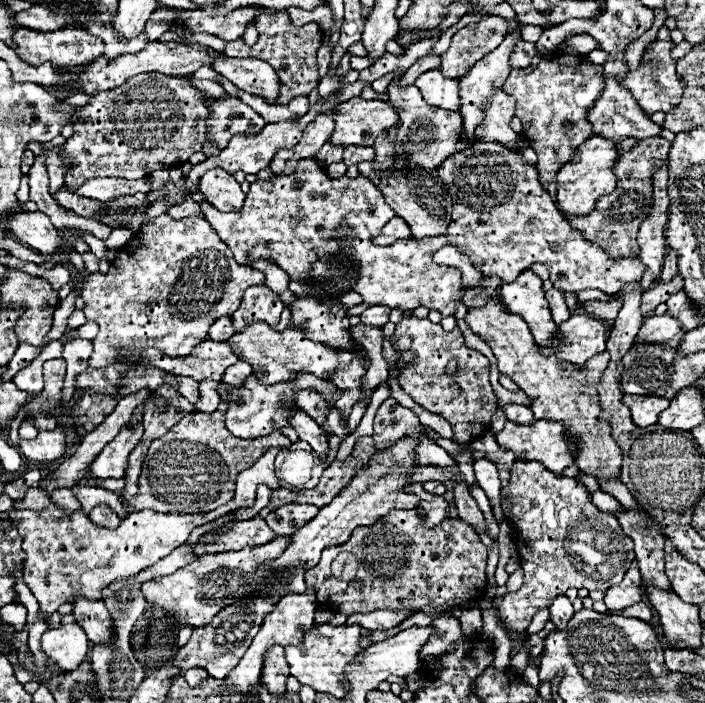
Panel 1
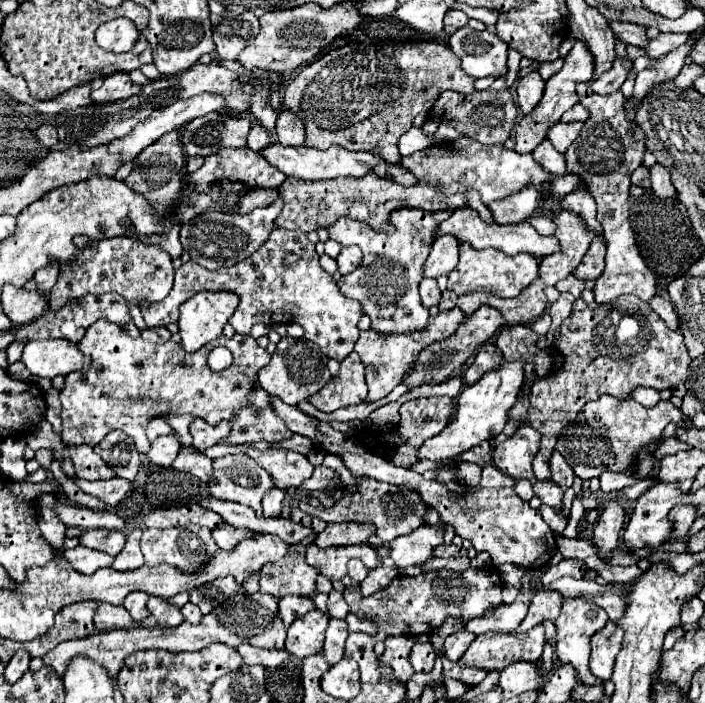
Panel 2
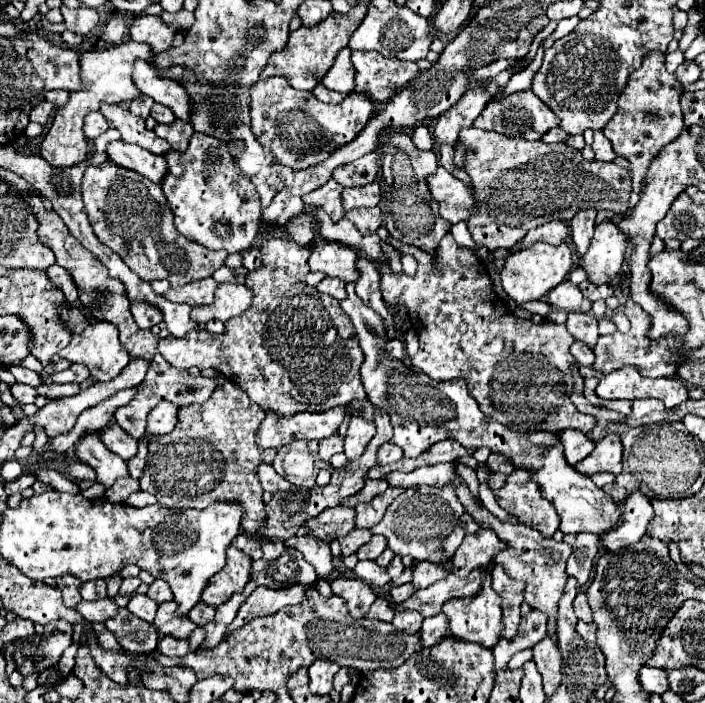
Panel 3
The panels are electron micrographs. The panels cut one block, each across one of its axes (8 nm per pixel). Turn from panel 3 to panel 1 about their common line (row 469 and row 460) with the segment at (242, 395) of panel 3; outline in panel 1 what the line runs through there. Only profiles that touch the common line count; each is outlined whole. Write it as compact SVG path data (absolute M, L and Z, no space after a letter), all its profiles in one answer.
M220 402L212 414L192 412L172 426L166 436L150 444L138 478L138 494L130 500L136 512L144 508L156 508L156 512L210 512L232 500L236 476L244 468L250 468L270 448L288 448L292 444L278 430L250 440L232 436L224 424L226 410L228 404Z

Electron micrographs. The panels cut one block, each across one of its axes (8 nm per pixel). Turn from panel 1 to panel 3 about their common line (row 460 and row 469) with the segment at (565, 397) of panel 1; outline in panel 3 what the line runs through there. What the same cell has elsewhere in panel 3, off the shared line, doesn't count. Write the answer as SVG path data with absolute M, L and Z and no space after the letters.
M606 434L596 442L594 452L574 466L580 474L596 474L596 472L622 472L622 442L618 434Z

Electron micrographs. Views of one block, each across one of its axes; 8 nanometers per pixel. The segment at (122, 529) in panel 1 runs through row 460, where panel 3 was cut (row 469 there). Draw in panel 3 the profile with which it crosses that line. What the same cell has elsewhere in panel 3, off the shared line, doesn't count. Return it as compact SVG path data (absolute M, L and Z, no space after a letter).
M258 464L256 470L258 470L258 480L260 480L264 492L278 492L278 490L290 490L292 488L292 484L284 476L276 474L272 464Z

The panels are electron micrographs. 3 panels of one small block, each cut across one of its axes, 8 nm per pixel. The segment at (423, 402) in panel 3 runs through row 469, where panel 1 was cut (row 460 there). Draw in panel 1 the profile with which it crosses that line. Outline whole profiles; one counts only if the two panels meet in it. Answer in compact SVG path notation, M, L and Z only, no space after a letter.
M506 420L504 428L496 436L496 442L504 450L512 450L516 458L520 458L520 454L524 454L524 460L544 464L556 476L562 476L562 470L574 464L574 448L564 440L562 424L556 424L556 422L536 420L534 424L514 424L514 422Z

